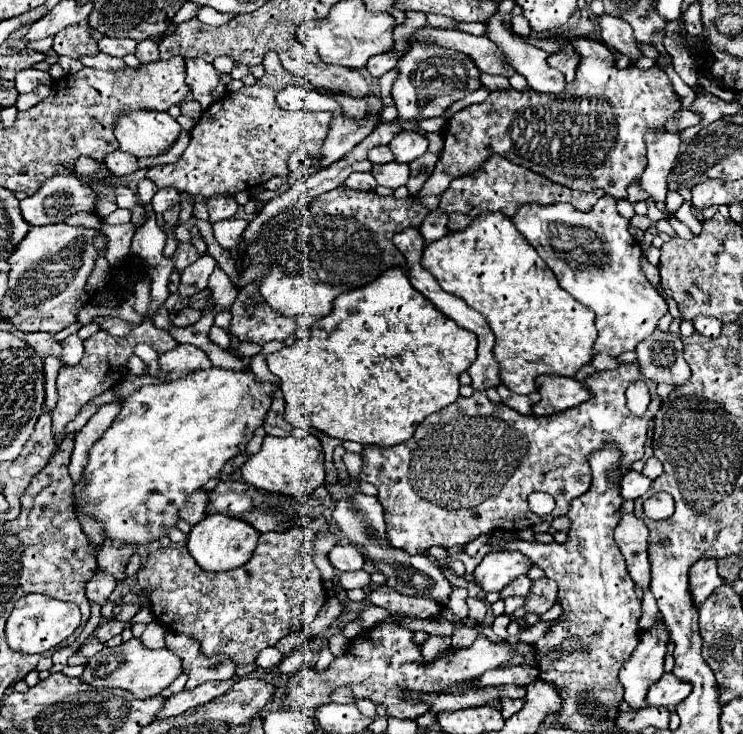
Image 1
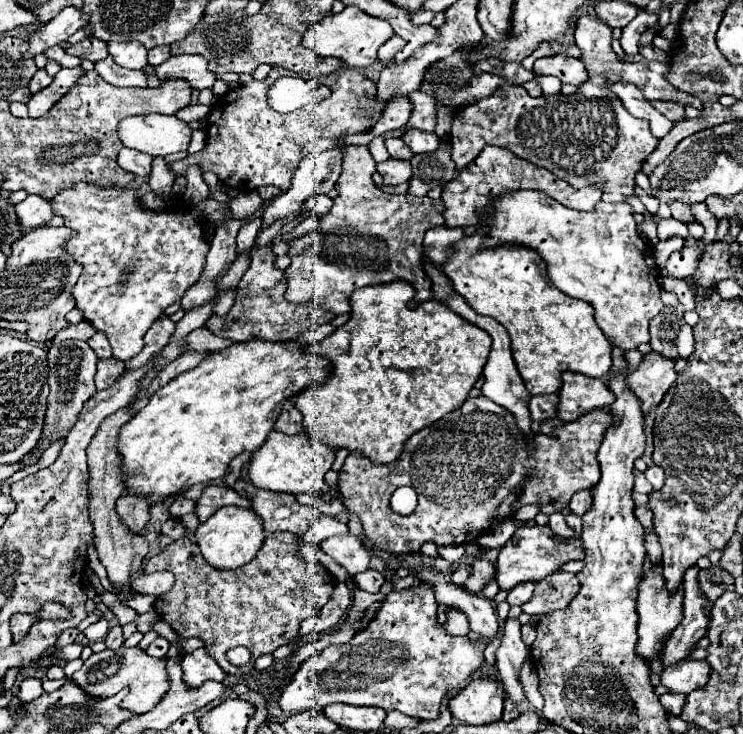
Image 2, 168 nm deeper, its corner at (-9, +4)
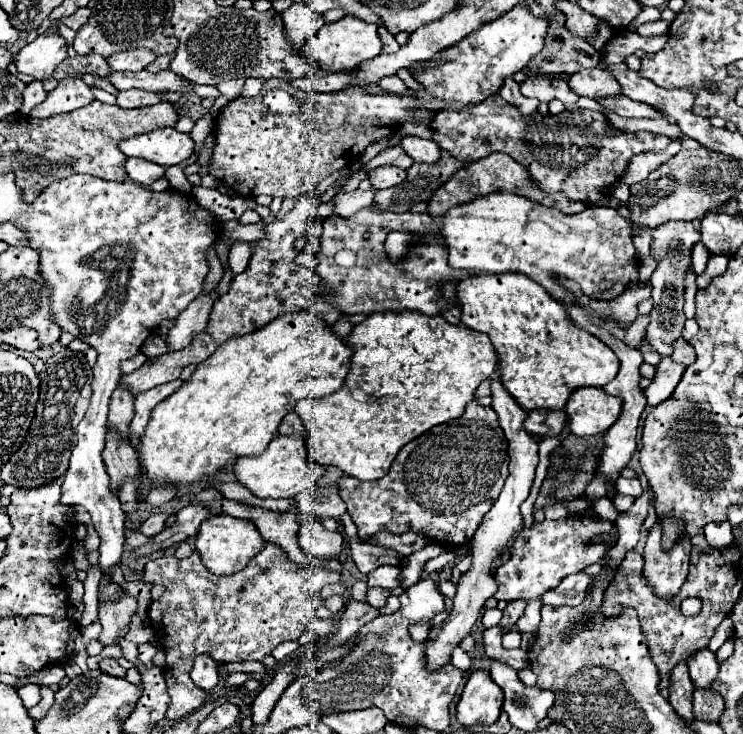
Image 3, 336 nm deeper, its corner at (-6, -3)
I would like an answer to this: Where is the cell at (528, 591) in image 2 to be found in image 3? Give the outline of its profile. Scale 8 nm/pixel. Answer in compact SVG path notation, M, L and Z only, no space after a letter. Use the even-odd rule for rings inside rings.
M512 600L512 602L508 602L508 606L504 608L504 616L502 616L502 620L500 620L500 626L502 628L512 628L516 622L518 622L518 618L524 614L524 608L526 608L526 600Z

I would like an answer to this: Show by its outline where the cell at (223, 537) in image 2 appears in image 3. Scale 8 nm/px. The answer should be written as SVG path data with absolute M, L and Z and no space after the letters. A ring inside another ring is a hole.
M216 514L206 518L200 524L200 532L196 536L196 550L202 556L202 564L212 572L212 574L236 574L246 564L258 556L264 548L264 540L260 540L260 532L256 532L256 526L248 520L232 518L228 514Z

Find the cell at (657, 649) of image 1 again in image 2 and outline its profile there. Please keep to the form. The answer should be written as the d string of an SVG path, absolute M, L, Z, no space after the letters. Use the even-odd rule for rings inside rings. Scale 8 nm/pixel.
M661 563L653 565L643 573L641 585L639 585L639 599L637 599L637 613L639 613L639 643L637 653L651 663L655 645L665 645L665 641L671 637L671 631L681 623L683 619L683 585L679 585L679 591L667 593Z

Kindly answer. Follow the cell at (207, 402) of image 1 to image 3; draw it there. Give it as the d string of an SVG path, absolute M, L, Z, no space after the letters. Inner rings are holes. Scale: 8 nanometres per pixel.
M308 310L278 316L260 332L236 336L222 344L210 358L198 364L196 372L172 396L154 406L150 422L140 438L140 466L148 480L170 486L208 482L230 460L258 456L276 436L280 420L294 410L296 398L324 398L342 388L350 370L350 350L336 338L330 326Z

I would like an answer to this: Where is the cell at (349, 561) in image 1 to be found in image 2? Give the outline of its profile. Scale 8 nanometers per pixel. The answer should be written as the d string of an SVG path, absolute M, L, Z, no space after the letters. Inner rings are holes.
M345 533L345 535L333 535L325 541L321 541L321 549L331 555L339 565L343 565L351 575L361 573L369 565L371 553L363 547L361 539Z

